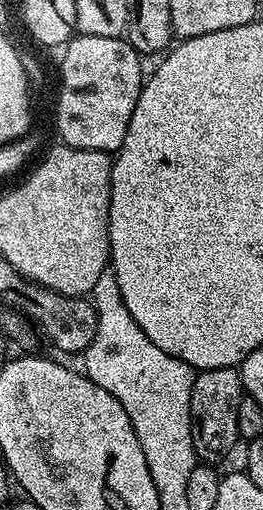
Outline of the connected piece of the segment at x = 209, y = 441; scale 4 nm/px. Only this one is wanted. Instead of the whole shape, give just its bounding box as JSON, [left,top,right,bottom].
[190,366,243,464]

